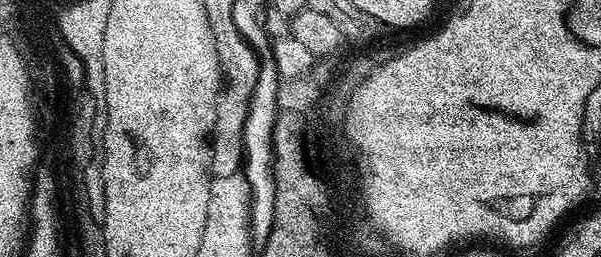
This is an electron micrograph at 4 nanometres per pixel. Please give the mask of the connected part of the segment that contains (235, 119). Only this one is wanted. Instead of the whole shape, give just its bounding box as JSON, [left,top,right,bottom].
[217,18,258,176]

